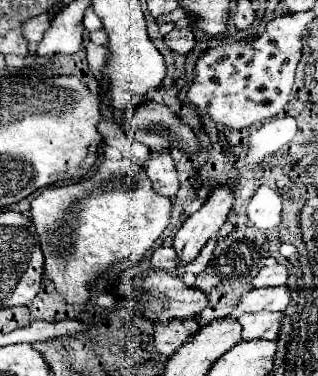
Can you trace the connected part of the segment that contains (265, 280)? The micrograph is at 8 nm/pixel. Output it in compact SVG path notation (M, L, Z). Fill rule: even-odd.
M273 264L273 266L263 268L263 270L255 276L253 286L255 286L255 288L257 288L257 286L283 286L283 284L287 284L287 276L289 276L289 272L287 272L285 266Z

